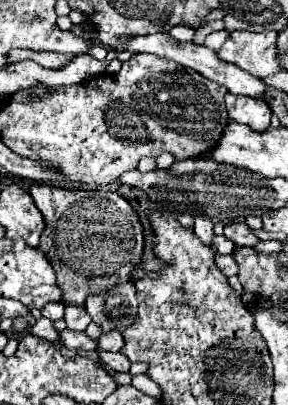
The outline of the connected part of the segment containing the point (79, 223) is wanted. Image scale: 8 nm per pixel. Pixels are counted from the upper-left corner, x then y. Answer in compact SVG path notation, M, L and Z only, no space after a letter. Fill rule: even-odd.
M32 184L28 192L46 222L38 248L46 254L56 272L66 306L84 306L86 298L92 294L108 292L122 282L134 282L132 272L142 262L144 254L144 226L138 212L124 196L114 190L68 190L50 184Z

